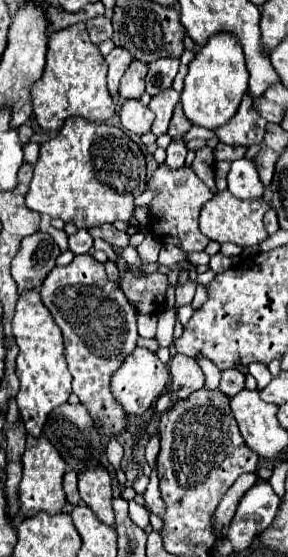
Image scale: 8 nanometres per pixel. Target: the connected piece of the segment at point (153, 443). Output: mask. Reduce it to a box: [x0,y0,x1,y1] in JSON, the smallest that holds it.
[145,434,159,474]

